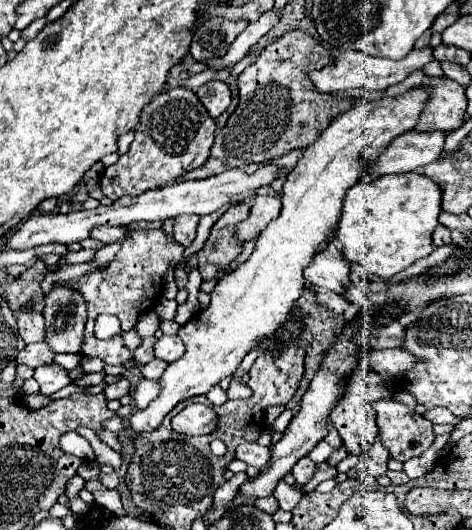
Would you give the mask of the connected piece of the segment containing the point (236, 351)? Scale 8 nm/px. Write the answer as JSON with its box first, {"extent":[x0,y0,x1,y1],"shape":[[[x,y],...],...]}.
{"extent":[127,86,429,442],"shape":[[[421,86],[393,98],[359,100],[351,110],[337,116],[317,142],[305,150],[303,158],[297,162],[297,170],[285,180],[281,214],[259,232],[249,260],[225,274],[211,292],[211,306],[179,328],[177,334],[187,350],[183,358],[165,368],[159,378],[159,396],[145,410],[133,412],[127,420],[131,442],[145,432],[157,430],[179,402],[205,396],[215,384],[231,376],[255,342],[273,334],[287,320],[295,300],[305,288],[305,266],[313,260],[317,246],[331,236],[341,218],[345,192],[359,180],[367,160],[375,160],[397,134],[415,128],[427,100],[429,92]]]}

